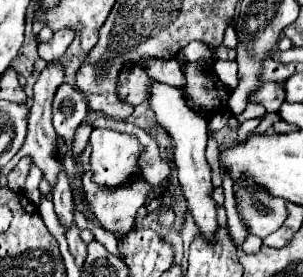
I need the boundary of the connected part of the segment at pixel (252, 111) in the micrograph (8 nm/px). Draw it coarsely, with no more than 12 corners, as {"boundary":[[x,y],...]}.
{"boundary":[[254,105],[246,107],[244,113],[236,115],[238,123],[244,123],[252,117],[262,117],[264,107]]}

